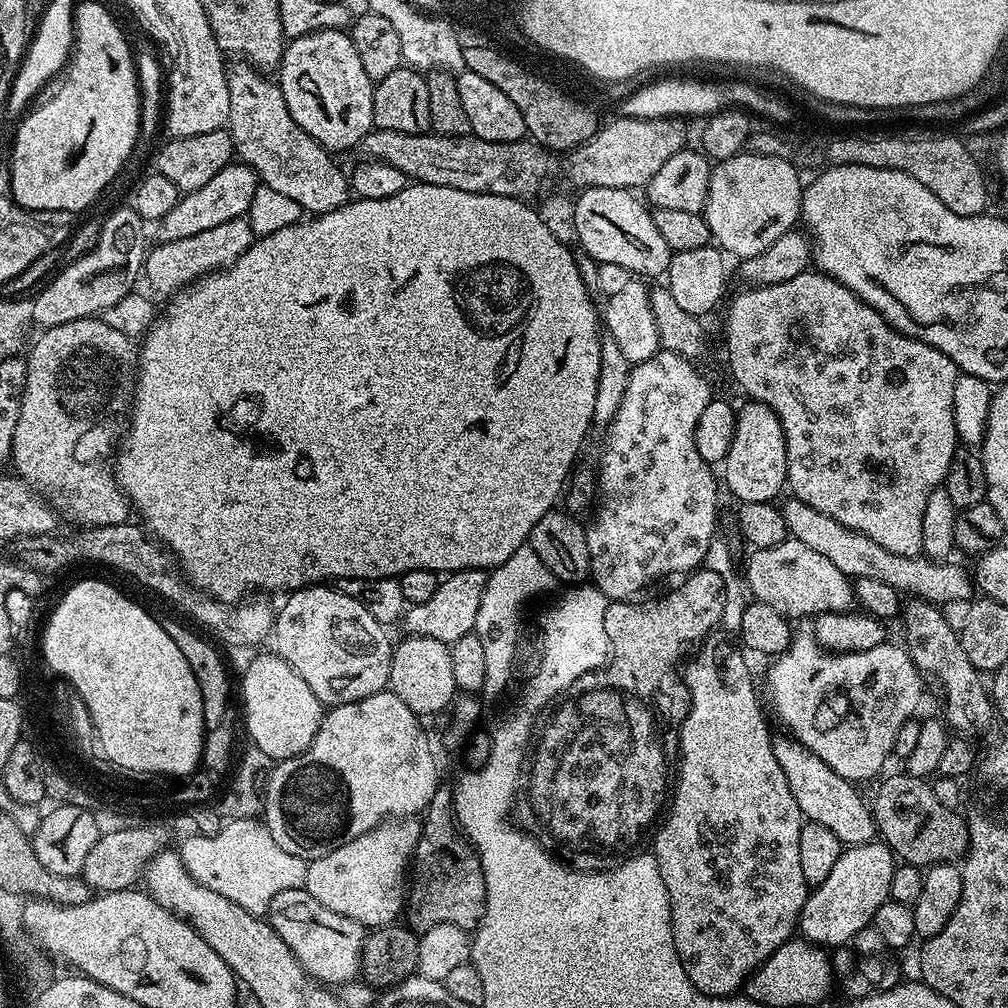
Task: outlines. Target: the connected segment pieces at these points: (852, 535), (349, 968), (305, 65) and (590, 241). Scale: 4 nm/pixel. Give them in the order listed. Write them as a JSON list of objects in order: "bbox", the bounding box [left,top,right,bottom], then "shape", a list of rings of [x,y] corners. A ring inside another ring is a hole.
[{"bbox":[780,498,974,606],"shape":[[[788,498],[788,501],[782,504],[780,513],[782,518],[786,518],[788,535],[791,539],[810,546],[810,550],[834,562],[834,566],[838,566],[838,570],[842,570],[842,574],[850,578],[878,578],[878,582],[886,582],[886,586],[895,588],[897,593],[909,592],[907,594],[909,597],[926,600],[929,604],[937,606],[956,604],[959,600],[968,602],[973,599],[974,580],[969,569],[967,572],[956,564],[939,564],[936,560],[927,560],[927,555],[924,554],[913,557],[890,554],[890,550],[866,538],[866,534],[851,532],[834,518],[814,510],[814,506],[795,498]]]},{"bbox":[266,888,366,985],"shape":[[[291,888],[274,894],[266,919],[278,938],[290,946],[294,958],[298,958],[308,975],[321,985],[348,984],[361,975],[360,959],[366,935],[364,925],[354,922],[354,918],[346,918],[346,914],[334,914],[334,910],[317,902],[307,888]]]},{"bbox":[278,28,374,153],"shape":[[[335,28],[288,40],[284,57],[280,59],[278,83],[294,122],[329,153],[355,149],[374,127],[374,81],[366,78],[358,50],[354,50],[354,42],[347,31]]]},{"bbox":[574,188,672,278],"shape":[[[585,188],[575,197],[574,226],[579,247],[584,247],[583,255],[597,264],[618,262],[618,266],[626,266],[633,277],[649,278],[648,276],[663,277],[672,261],[672,248],[666,246],[658,226],[654,226],[654,218],[649,205],[640,200],[635,191],[627,188]]]}]

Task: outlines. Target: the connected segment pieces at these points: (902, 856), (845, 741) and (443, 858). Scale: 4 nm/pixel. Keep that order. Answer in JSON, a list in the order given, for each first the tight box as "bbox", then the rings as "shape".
[{"bbox":[870,776,968,866],"shape":[[[887,776],[879,781],[876,801],[873,799],[870,804],[883,843],[905,864],[931,866],[959,861],[968,850],[967,819],[963,815],[960,817],[957,809],[938,802],[931,783],[925,777]]]},{"bbox":[768,631,922,782],"shape":[[[797,631],[792,637],[790,646],[781,656],[775,657],[771,661],[772,664],[768,668],[768,696],[772,699],[772,708],[776,711],[776,716],[785,724],[787,735],[797,740],[802,746],[809,748],[814,754],[818,754],[818,758],[822,758],[822,762],[826,762],[826,766],[830,766],[830,770],[834,770],[842,778],[853,782],[861,782],[860,780],[868,780],[871,776],[879,777],[885,771],[884,763],[890,760],[892,756],[892,747],[894,746],[894,738],[898,734],[898,730],[902,728],[906,721],[913,719],[917,715],[916,707],[920,704],[920,680],[922,674],[916,669],[915,662],[908,655],[903,647],[895,648],[891,642],[885,642],[874,646],[870,650],[862,650],[861,652],[829,652],[824,648],[811,631]]]},{"bbox":[406,787,485,933],"shape":[[[437,787],[434,798],[423,813],[416,855],[410,868],[410,887],[406,892],[407,923],[417,933],[439,924],[475,930],[484,917],[485,902],[484,871],[476,849],[462,835],[454,819],[453,789]]]}]

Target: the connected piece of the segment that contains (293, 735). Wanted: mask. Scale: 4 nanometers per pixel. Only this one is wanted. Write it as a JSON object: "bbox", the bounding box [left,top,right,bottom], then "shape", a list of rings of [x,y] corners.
{"bbox":[238,656,322,762],"shape":[[[280,656],[254,657],[244,672],[244,681],[238,684],[238,692],[244,695],[244,724],[252,739],[249,741],[262,754],[270,754],[274,762],[279,762],[302,754],[312,745],[322,715],[320,699]]]}

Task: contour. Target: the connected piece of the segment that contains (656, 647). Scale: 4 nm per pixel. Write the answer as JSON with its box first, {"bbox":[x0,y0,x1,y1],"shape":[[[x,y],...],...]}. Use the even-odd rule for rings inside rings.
{"bbox":[528,567,726,852],"shape":[[[701,567],[691,574],[685,575],[684,580],[668,597],[665,598],[665,608],[661,610],[660,616],[656,616],[656,604],[652,600],[644,600],[641,604],[636,604],[635,599],[614,600],[609,603],[606,610],[604,625],[606,626],[606,638],[610,649],[610,659],[603,668],[596,669],[595,672],[588,672],[584,676],[579,676],[573,682],[570,691],[555,705],[556,713],[552,716],[552,721],[544,728],[544,733],[539,736],[534,744],[536,757],[531,757],[532,773],[528,776],[528,796],[532,799],[532,808],[536,811],[536,816],[557,836],[560,840],[565,840],[568,844],[593,844],[596,848],[613,848],[620,852],[623,848],[632,848],[644,835],[651,833],[657,827],[662,816],[662,804],[660,808],[660,795],[664,791],[669,791],[670,785],[675,781],[678,771],[678,757],[680,754],[680,727],[685,718],[688,717],[688,688],[684,684],[683,675],[672,665],[672,659],[676,656],[676,648],[688,648],[699,646],[713,633],[713,630],[720,624],[723,616],[723,607],[726,603],[726,590],[724,580],[716,574],[714,570]]]}

